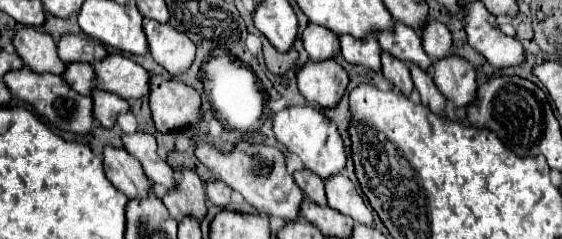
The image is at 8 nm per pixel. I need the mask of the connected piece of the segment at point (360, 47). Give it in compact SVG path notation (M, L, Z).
M368 33L368 37L364 39L340 35L340 47L348 63L368 67L376 73L380 71L380 45L374 33Z

